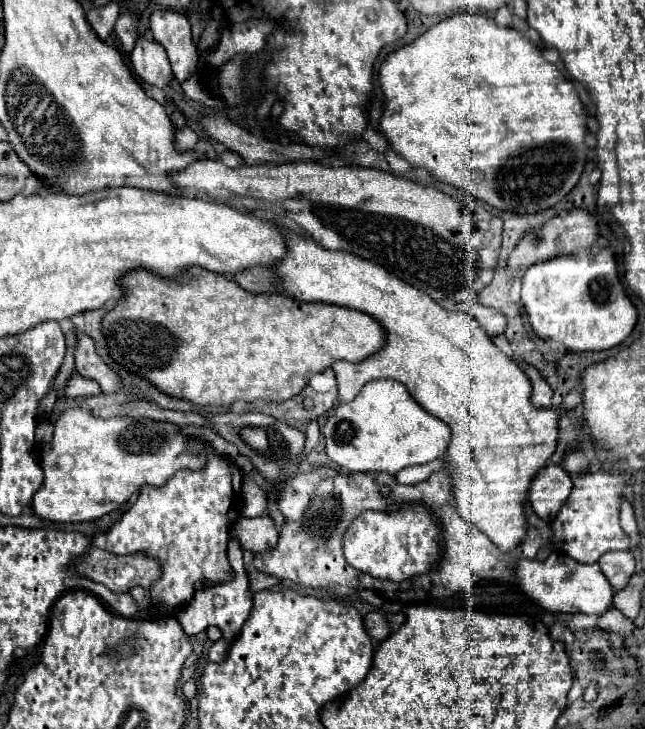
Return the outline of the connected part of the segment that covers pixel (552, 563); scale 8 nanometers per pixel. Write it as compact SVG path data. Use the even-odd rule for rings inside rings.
M551 553L547 561L529 561L517 559L513 565L515 579L523 595L527 595L539 607L553 611L553 613L585 613L585 615L601 615L611 607L613 601L613 588L605 579L603 571L597 563L581 565L567 555ZM569 571L569 575L567 575Z

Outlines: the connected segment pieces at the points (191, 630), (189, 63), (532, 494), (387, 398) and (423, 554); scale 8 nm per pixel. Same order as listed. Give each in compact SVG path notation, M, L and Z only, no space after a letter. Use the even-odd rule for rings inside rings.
M235 539L229 541L229 563L233 567L233 579L229 583L221 583L221 585L213 585L213 587L205 587L201 591L197 591L193 595L193 599L181 607L177 611L177 619L183 627L183 631L187 635L197 635L201 631L205 631L207 627L211 625L219 625L221 633L223 633L223 639L225 641L233 641L237 637L237 633L241 631L243 623L249 619L251 615L251 607L253 607L253 595L249 591L249 575L245 571L245 565L243 565L243 553L241 553L241 547Z
M159 9L151 15L151 31L155 41L167 51L177 81L183 83L195 73L199 61L189 17L169 9Z
M547 463L529 485L529 501L533 511L547 523L551 523L571 493L571 477L563 467Z
M371 381L361 393L337 407L335 415L323 427L327 439L327 455L345 471L385 471L399 473L411 465L425 465L445 455L451 429L443 421L429 415L411 399L405 385L397 381Z
M425 507L398 508L396 513L385 511L363 511L349 527L343 545L347 561L373 577L403 581L413 575L429 572L437 559L437 521L425 511ZM417 513L417 519L411 519Z

